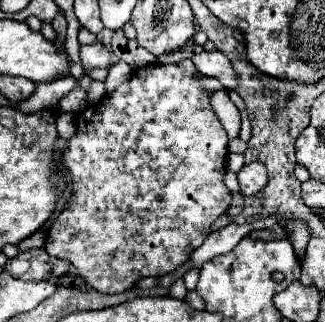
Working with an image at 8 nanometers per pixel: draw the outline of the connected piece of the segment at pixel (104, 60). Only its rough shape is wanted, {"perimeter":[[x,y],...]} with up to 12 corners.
{"perimeter":[[83,45],[85,69],[111,67],[111,53],[105,45]]}

